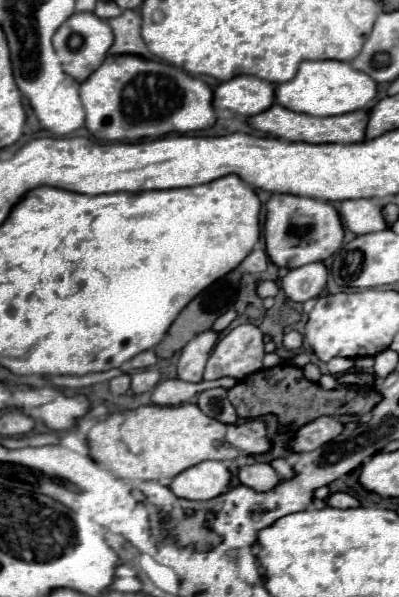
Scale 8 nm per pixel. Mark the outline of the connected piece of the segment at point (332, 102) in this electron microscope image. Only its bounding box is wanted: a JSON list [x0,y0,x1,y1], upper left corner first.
[274,61,376,117]

